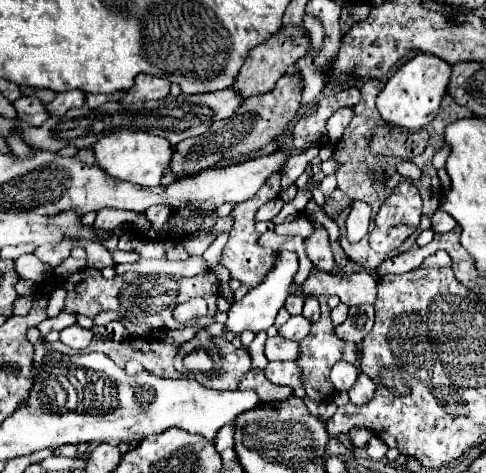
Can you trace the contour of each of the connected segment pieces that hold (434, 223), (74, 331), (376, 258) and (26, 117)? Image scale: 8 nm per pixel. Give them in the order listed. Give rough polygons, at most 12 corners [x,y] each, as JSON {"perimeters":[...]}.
{"perimeters":[[[437,209],[431,217],[435,233],[451,231],[457,221]],[[71,325],[61,341],[71,349],[85,349],[93,339],[91,329]],[[369,234],[359,243],[349,243],[341,235],[341,247],[359,267],[379,267],[383,257],[373,253]],[[35,97],[13,101],[17,117],[33,127],[49,119]]]}

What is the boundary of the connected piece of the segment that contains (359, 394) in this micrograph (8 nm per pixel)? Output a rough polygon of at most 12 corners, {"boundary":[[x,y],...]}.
{"boundary":[[365,373],[349,389],[355,405],[365,405],[373,399],[375,383]]}

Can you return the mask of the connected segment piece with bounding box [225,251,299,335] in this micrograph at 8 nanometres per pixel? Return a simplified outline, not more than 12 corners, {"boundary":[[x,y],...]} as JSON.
{"boundary":[[277,253],[261,285],[227,311],[225,331],[269,329],[289,297],[297,253]]}

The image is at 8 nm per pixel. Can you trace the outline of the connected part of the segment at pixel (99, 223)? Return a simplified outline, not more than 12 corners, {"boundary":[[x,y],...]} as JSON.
{"boundary":[[101,209],[95,231],[115,231],[123,223],[136,223],[144,233],[149,228],[144,213]]}

